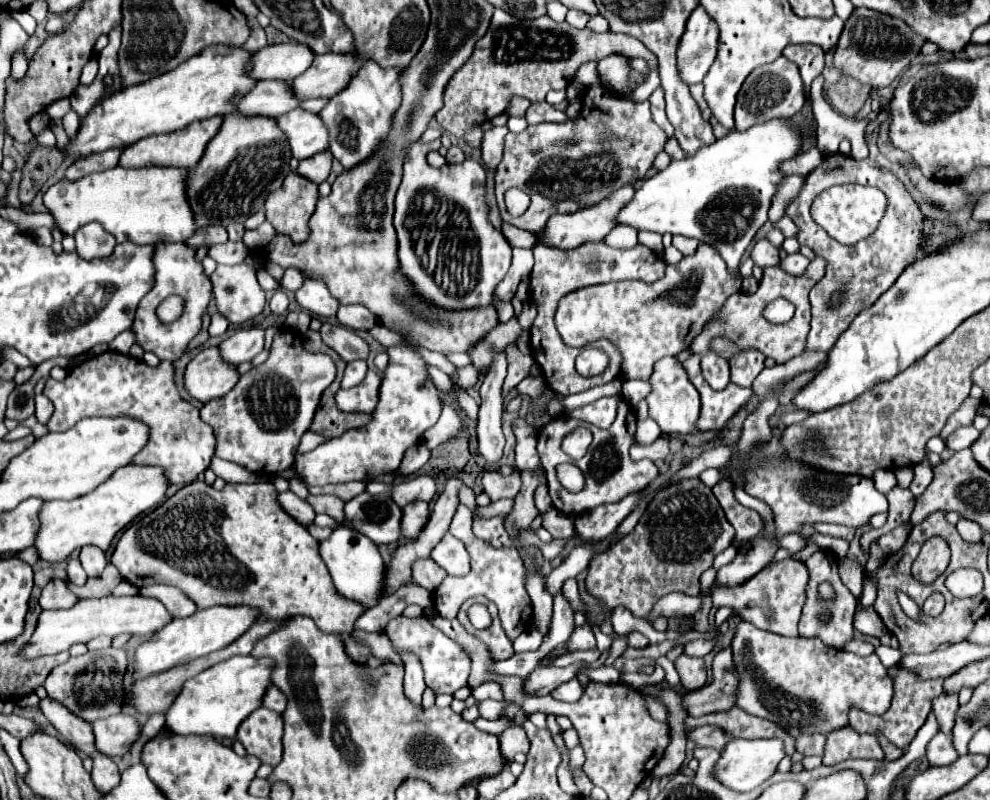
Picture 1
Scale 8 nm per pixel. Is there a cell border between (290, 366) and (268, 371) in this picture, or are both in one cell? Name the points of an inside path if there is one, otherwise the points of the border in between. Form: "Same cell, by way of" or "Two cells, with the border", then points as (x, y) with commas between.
Same cell, by way of (279, 369)

